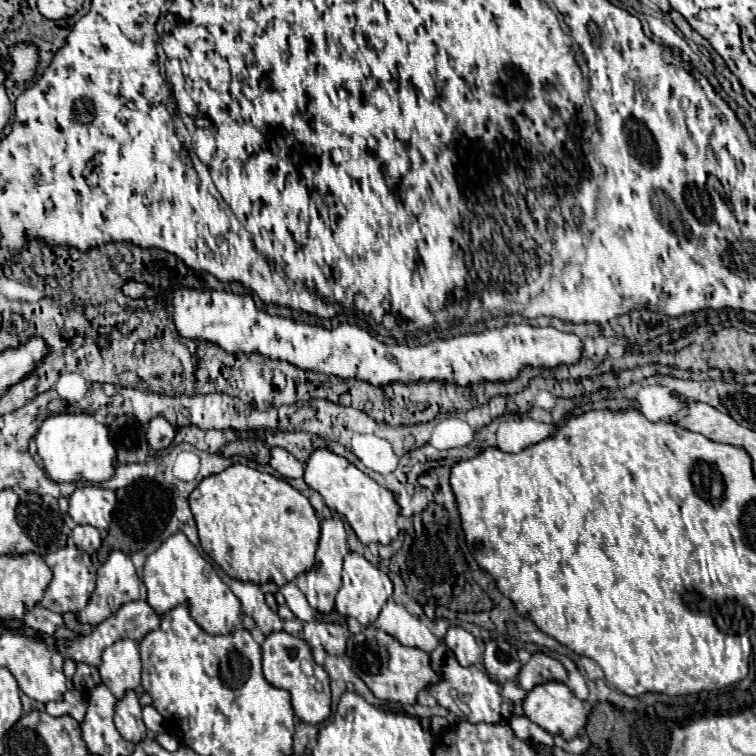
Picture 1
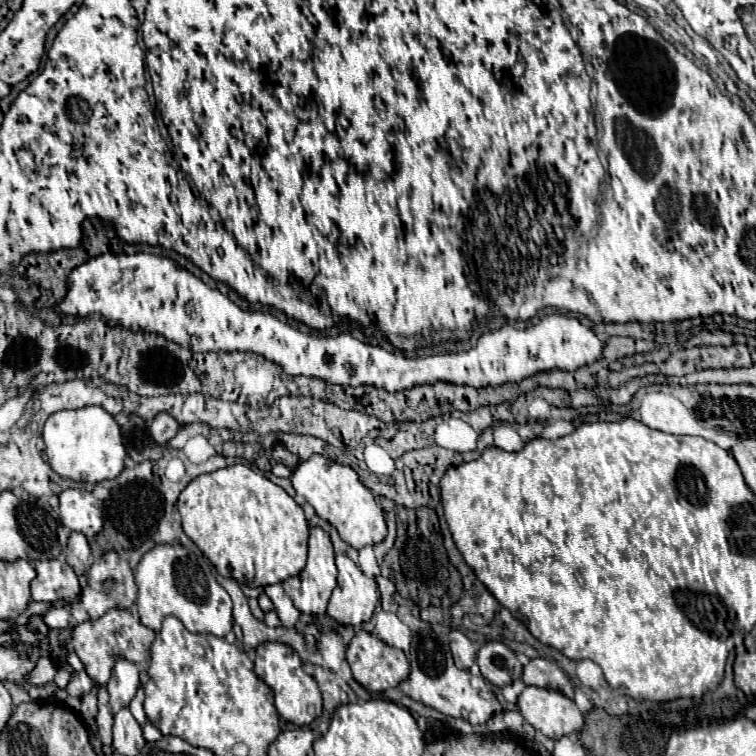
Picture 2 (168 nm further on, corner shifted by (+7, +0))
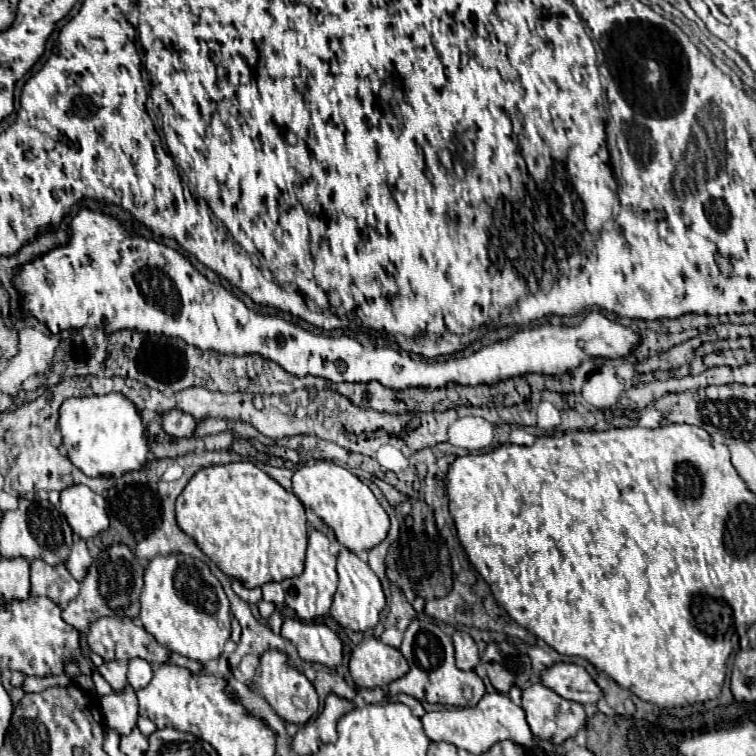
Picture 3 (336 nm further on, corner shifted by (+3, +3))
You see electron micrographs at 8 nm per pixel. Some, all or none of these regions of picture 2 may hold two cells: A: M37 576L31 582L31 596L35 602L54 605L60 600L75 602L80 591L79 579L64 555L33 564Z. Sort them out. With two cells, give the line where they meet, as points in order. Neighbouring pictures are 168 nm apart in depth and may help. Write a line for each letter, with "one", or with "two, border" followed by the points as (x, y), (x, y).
A: one

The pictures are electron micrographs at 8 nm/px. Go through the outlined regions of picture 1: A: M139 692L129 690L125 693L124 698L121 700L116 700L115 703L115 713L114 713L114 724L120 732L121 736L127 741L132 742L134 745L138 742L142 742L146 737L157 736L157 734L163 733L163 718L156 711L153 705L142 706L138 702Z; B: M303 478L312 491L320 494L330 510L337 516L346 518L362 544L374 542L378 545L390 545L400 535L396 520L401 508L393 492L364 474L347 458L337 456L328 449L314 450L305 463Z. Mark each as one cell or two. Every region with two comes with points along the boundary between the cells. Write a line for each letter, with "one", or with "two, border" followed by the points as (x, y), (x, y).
A: two, border (142, 708), (141, 720), (150, 735)
B: one

